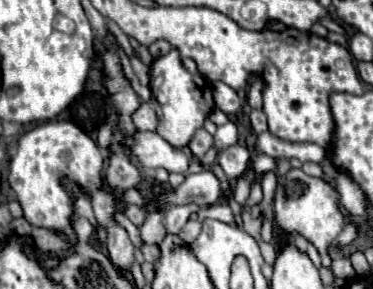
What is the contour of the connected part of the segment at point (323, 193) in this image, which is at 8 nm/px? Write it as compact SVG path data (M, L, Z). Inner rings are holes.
M290 169L286 175L278 175L278 187L272 199L272 215L276 247L282 247L296 235L302 235L320 251L320 255L328 253L328 245L344 227L338 193L328 183L318 177L306 175L302 169Z

